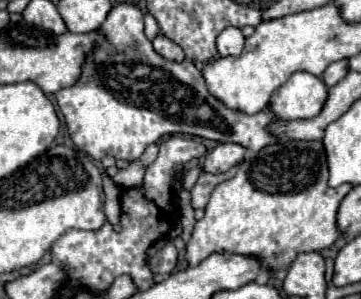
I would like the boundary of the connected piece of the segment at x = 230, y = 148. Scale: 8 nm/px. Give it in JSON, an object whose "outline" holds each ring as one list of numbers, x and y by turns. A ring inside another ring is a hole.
{"outline":[[220,143,216,145,204,159,204,171,208,173,224,173,232,165,240,163,246,155,246,149,236,143]]}

